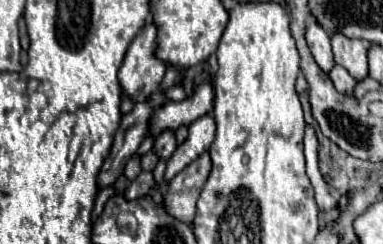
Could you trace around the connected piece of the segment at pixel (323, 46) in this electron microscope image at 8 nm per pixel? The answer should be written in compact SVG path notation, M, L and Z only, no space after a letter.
M316 19L312 23L308 23L308 27L306 27L306 41L308 41L308 47L310 47L318 67L328 73L332 69L332 65L334 65L332 49L330 49L330 37L320 27L320 23Z

